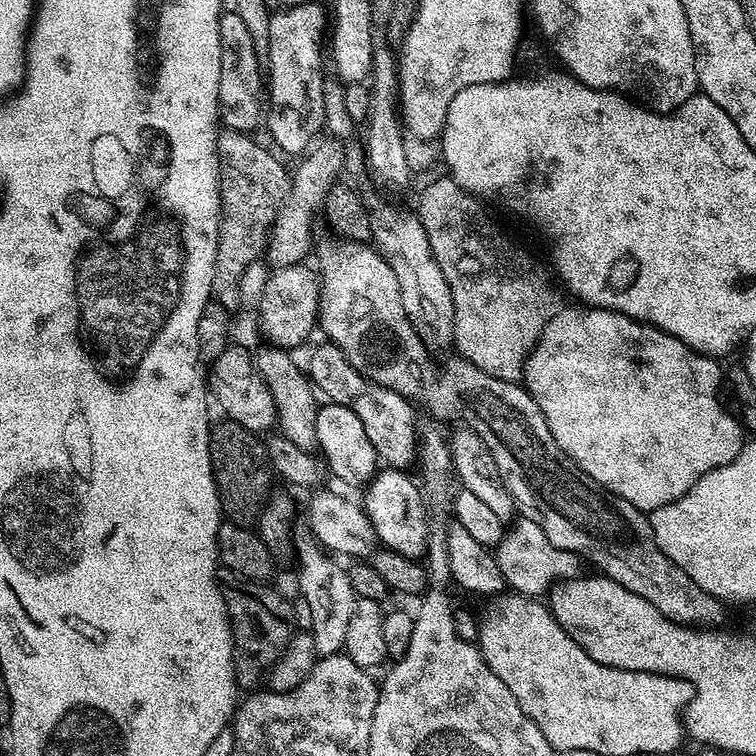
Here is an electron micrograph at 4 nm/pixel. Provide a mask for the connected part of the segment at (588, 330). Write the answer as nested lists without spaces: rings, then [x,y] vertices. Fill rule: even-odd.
[[[561,307],[560,312],[550,318],[550,322],[542,330],[534,350],[528,356],[527,362],[524,363],[522,384],[534,398],[534,402],[538,402],[538,406],[550,426],[550,434],[554,434],[554,442],[558,442],[558,446],[562,446],[562,450],[566,450],[569,458],[574,460],[583,472],[590,474],[590,478],[594,478],[594,482],[598,482],[609,492],[624,496],[626,502],[630,502],[630,506],[647,514],[682,498],[682,494],[686,494],[686,490],[690,490],[690,486],[694,486],[694,482],[698,482],[698,478],[710,474],[710,470],[714,470],[718,466],[726,466],[726,462],[734,462],[734,458],[746,443],[746,436],[744,436],[746,432],[741,421],[735,415],[732,417],[720,405],[720,400],[716,397],[720,392],[720,380],[722,384],[722,368],[720,372],[719,366],[716,365],[719,363],[713,357],[691,351],[678,338],[658,330],[652,324],[644,324],[641,320],[630,318],[626,314],[618,314],[614,310],[605,308],[575,307]]]

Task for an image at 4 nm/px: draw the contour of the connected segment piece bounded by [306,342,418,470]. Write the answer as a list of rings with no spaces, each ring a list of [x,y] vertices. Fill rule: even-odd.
[[[330,342],[323,343],[308,356],[308,379],[323,395],[324,392],[328,395],[327,399],[331,403],[346,406],[354,410],[354,414],[358,414],[366,429],[366,438],[370,438],[370,446],[374,446],[377,457],[387,467],[411,469],[411,464],[415,465],[418,460],[418,423],[416,424],[416,412],[412,409],[413,401],[386,386],[378,386],[373,380],[368,380],[350,364],[346,354],[342,354],[338,346]]]

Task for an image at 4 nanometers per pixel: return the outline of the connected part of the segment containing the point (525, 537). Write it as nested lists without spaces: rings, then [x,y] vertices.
[[[523,518],[517,519],[505,531],[499,544],[495,545],[494,555],[504,575],[505,585],[511,591],[519,592],[521,596],[543,597],[543,592],[545,595],[551,585],[561,580],[571,580],[582,572],[581,557],[554,546],[554,542],[546,538],[546,530],[542,530],[538,522]]]

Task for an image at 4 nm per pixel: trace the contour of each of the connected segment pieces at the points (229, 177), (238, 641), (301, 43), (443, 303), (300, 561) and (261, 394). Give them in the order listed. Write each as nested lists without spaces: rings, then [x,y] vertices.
[[[224,128],[216,137],[216,153],[220,159],[220,241],[216,255],[216,273],[212,283],[214,300],[229,310],[239,309],[239,282],[246,268],[261,259],[268,247],[276,216],[279,214],[284,199],[287,198],[290,185],[289,169],[284,169],[281,157],[275,151],[267,152],[258,141],[247,132],[235,132]]]
[[[229,570],[219,577],[218,583],[224,594],[224,605],[228,611],[228,619],[232,622],[232,642],[234,645],[232,661],[236,663],[236,683],[241,689],[259,689],[261,687],[259,684],[262,684],[272,665],[286,650],[286,646],[297,631],[295,614],[292,613],[293,601],[289,597],[284,597],[282,593],[267,588],[264,585],[267,583],[261,582],[259,579],[242,576]]]
[[[301,2],[293,8],[273,11],[266,57],[266,128],[268,124],[268,132],[281,153],[289,152],[296,157],[307,153],[313,147],[315,136],[319,132],[321,135],[325,127],[323,84],[326,72],[323,72],[324,52],[320,47],[323,44],[325,47],[329,24],[329,13],[324,13],[320,4]]]
[[[382,206],[374,208],[370,214],[373,245],[377,252],[388,261],[399,284],[403,309],[411,324],[422,338],[428,352],[439,354],[440,351],[453,347],[453,326],[456,324],[453,295],[449,283],[442,273],[441,266],[430,250],[430,240],[422,226],[419,215]]]
[[[311,534],[297,535],[294,540],[296,564],[300,567],[299,595],[304,596],[311,607],[311,630],[317,657],[335,656],[346,642],[346,630],[350,627],[350,618],[354,615],[354,606],[358,599],[354,586],[350,586],[348,569],[339,559],[333,558],[320,547],[316,537]]]
[[[236,342],[229,343],[222,354],[210,364],[206,379],[210,385],[211,395],[225,408],[227,419],[246,426],[246,430],[257,434],[265,434],[277,427],[278,417],[274,406],[274,394],[270,394],[270,386],[262,378],[256,368],[256,361],[251,351],[247,352]]]

